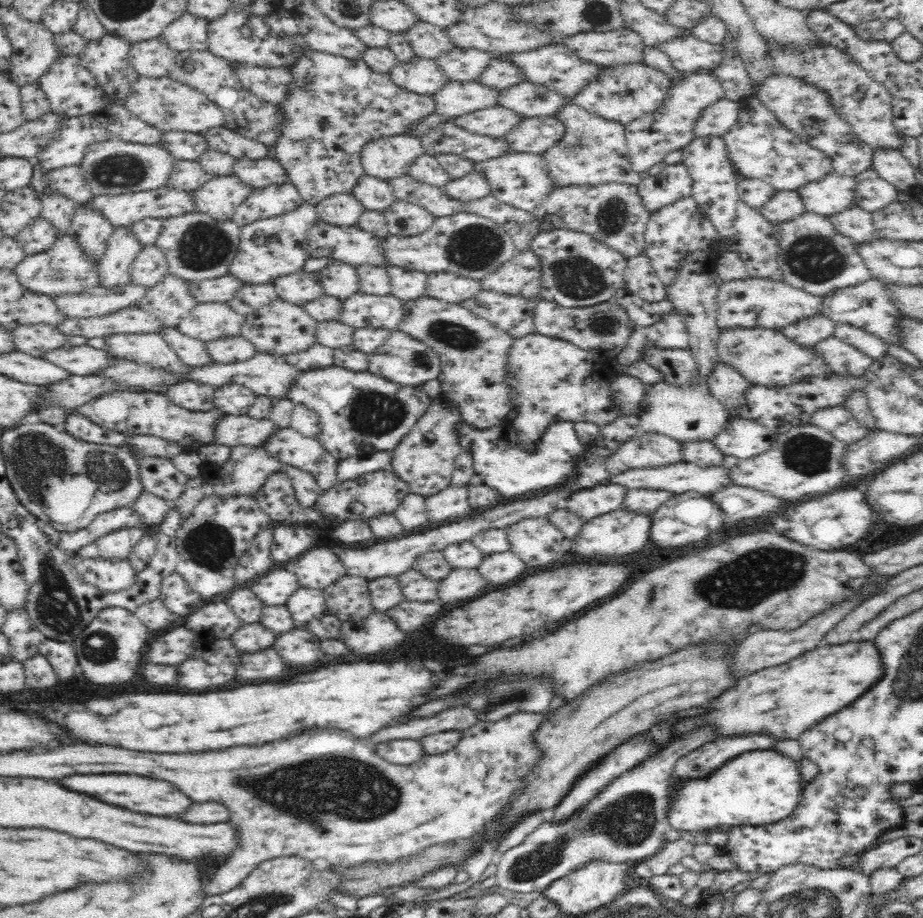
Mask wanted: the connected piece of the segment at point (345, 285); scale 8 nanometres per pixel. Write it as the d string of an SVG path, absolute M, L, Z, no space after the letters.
M333 262L318 272L318 278L322 285L322 294L340 301L359 292L357 272L352 265Z

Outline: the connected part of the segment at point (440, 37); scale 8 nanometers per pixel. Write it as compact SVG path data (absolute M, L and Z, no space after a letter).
M424 21L414 22L402 34L414 49L415 56L425 59L436 59L455 48L452 41L448 40L443 27Z

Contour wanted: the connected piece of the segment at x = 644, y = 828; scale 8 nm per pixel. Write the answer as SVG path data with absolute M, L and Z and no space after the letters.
M702 726L668 748L648 756L642 764L612 780L598 796L578 808L570 818L542 821L524 840L507 850L497 865L497 889L514 893L531 893L546 890L555 880L573 873L576 869L593 863L626 863L636 866L654 856L665 845L664 832L669 827L669 780L674 774L677 760L691 750L716 738L712 726Z

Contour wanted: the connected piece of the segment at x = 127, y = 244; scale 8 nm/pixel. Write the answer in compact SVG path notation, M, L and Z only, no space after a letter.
M130 226L115 228L97 266L99 286L117 289L130 283L130 264L143 247L131 233Z

